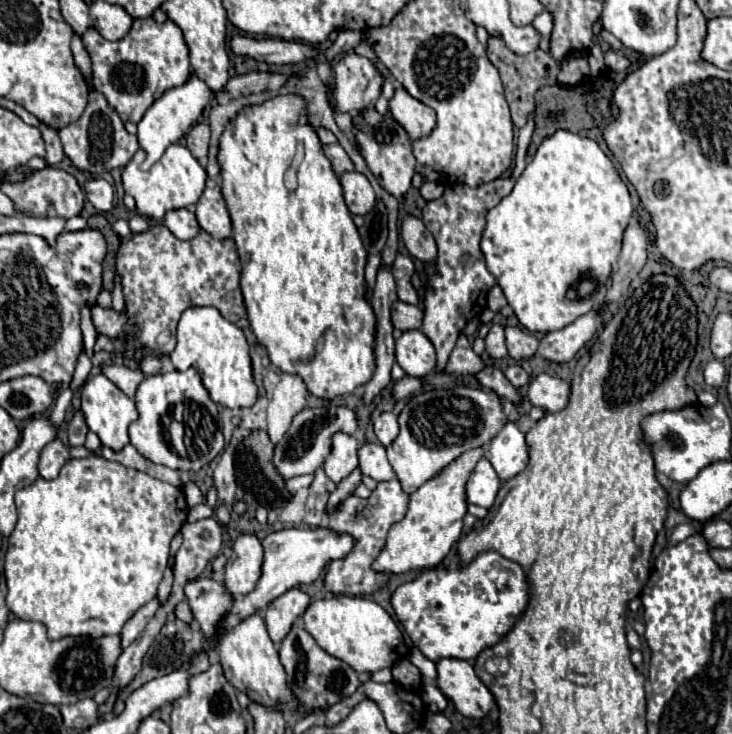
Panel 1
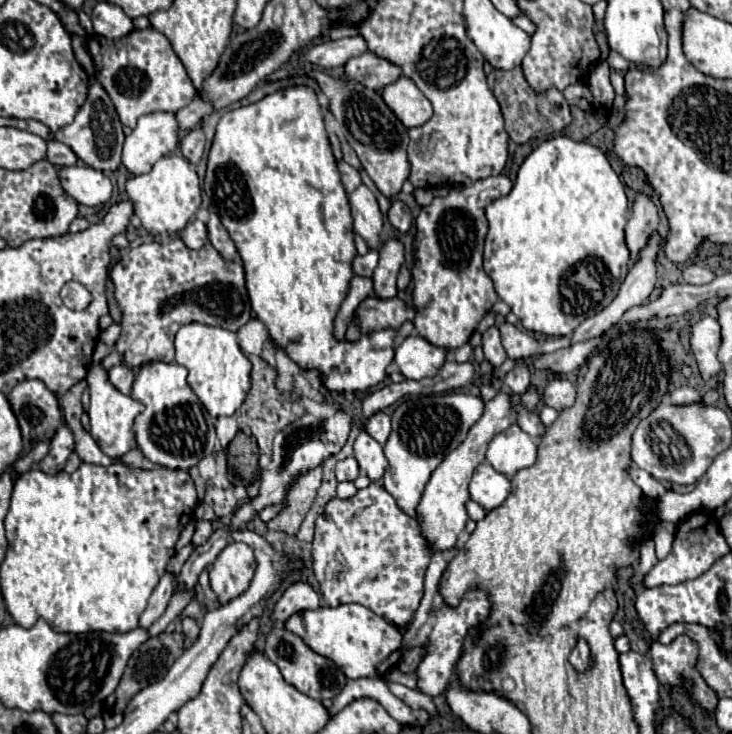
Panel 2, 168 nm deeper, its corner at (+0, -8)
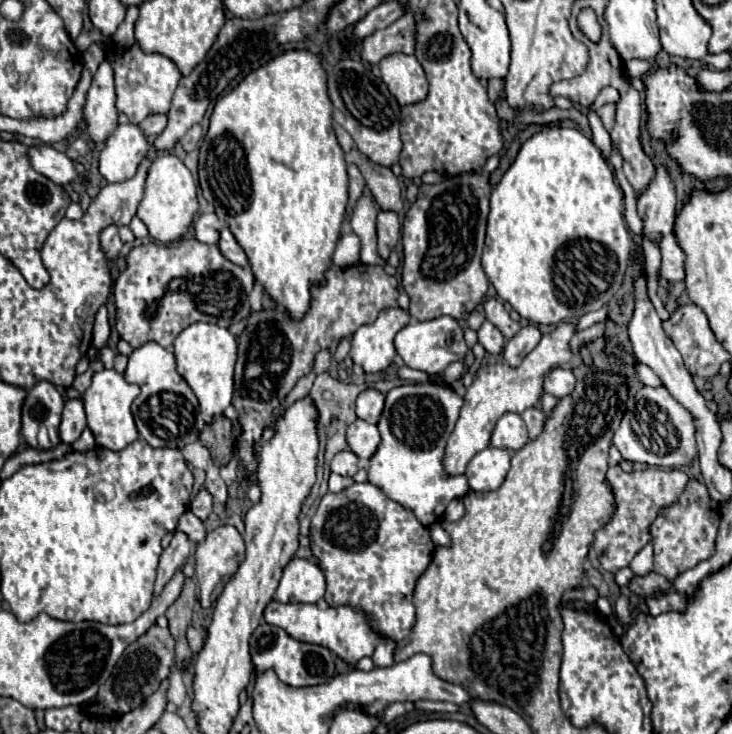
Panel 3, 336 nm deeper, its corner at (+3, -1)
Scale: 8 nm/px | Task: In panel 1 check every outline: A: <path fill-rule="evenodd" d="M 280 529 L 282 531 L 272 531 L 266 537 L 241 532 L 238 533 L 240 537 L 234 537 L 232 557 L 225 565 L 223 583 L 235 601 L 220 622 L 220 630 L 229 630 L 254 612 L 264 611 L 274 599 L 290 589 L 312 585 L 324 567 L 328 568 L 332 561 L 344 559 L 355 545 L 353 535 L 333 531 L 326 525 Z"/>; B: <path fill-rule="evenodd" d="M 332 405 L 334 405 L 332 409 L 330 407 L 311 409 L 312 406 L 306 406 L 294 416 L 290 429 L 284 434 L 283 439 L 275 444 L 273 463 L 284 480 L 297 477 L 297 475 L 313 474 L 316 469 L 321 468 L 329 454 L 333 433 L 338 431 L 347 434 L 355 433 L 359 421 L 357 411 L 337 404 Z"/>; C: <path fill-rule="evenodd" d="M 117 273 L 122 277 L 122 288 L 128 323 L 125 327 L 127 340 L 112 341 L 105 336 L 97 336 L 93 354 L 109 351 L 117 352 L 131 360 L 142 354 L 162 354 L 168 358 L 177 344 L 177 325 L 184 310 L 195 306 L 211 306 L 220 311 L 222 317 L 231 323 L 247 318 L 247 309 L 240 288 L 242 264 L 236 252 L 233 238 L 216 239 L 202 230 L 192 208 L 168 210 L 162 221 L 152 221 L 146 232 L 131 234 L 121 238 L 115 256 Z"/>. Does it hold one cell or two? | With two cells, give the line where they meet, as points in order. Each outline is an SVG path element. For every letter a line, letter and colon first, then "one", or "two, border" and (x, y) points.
A: two, border (260, 537), (263, 558), (261, 574), (258, 577), (257, 584), (251, 591), (235, 598)
B: one
C: two, border (162, 221), (180, 239), (191, 238), (201, 228)

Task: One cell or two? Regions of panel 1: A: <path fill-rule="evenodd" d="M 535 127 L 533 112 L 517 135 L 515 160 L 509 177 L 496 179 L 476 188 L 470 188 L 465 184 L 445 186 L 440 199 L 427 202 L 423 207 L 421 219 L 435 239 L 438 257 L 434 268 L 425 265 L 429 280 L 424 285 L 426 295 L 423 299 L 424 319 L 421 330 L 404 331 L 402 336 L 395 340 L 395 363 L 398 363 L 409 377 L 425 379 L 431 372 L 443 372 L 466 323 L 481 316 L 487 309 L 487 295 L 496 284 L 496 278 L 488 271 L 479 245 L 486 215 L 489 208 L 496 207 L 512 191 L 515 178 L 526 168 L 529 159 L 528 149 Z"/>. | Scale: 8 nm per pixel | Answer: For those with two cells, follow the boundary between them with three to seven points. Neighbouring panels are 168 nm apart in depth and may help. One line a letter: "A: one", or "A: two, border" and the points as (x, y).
A: two, border (421, 330), (434, 347), (436, 356), (435, 370)

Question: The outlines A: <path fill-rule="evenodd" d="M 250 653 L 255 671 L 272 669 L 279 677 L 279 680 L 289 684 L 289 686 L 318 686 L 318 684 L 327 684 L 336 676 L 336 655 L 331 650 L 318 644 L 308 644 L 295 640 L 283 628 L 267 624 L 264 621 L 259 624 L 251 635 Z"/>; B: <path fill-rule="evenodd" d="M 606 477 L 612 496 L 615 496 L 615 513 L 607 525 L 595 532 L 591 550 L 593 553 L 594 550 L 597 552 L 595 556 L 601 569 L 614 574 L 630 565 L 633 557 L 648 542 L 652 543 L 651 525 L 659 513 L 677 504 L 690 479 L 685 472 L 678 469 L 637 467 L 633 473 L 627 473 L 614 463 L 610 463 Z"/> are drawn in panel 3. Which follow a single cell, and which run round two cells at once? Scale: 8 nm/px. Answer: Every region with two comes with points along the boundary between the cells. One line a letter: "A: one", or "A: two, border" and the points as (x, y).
A: one
B: one

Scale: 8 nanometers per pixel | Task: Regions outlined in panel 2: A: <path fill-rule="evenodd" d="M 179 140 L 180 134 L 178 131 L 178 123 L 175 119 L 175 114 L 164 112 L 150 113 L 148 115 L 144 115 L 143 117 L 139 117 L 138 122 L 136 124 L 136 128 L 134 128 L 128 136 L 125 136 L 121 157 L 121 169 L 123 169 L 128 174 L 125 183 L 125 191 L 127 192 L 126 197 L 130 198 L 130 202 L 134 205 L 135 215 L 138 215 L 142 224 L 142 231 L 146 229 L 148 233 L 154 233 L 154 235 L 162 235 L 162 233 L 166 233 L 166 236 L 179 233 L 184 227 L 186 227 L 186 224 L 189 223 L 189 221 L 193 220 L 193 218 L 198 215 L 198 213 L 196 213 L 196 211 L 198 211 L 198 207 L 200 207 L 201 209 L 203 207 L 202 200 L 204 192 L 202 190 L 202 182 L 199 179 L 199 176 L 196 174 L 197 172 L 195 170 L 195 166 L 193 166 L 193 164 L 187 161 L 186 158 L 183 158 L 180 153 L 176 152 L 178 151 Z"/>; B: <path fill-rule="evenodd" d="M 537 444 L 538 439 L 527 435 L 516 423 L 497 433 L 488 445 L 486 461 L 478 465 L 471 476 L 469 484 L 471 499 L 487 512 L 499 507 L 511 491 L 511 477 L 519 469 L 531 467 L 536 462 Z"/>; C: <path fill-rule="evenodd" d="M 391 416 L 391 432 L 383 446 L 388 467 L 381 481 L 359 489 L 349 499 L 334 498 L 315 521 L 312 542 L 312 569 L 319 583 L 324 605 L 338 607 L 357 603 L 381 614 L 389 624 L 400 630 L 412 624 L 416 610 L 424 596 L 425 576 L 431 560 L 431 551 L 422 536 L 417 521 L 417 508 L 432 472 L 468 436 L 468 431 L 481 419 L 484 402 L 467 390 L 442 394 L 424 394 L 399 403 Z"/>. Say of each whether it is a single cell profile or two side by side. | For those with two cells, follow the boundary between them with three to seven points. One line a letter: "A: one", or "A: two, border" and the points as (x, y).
A: two, border (176, 152), (162, 156), (143, 174), (128, 175)
B: two, border (486, 462), (498, 470), (510, 478)
C: two, border (380, 481), (381, 486), (395, 500), (400, 509), (416, 519)

